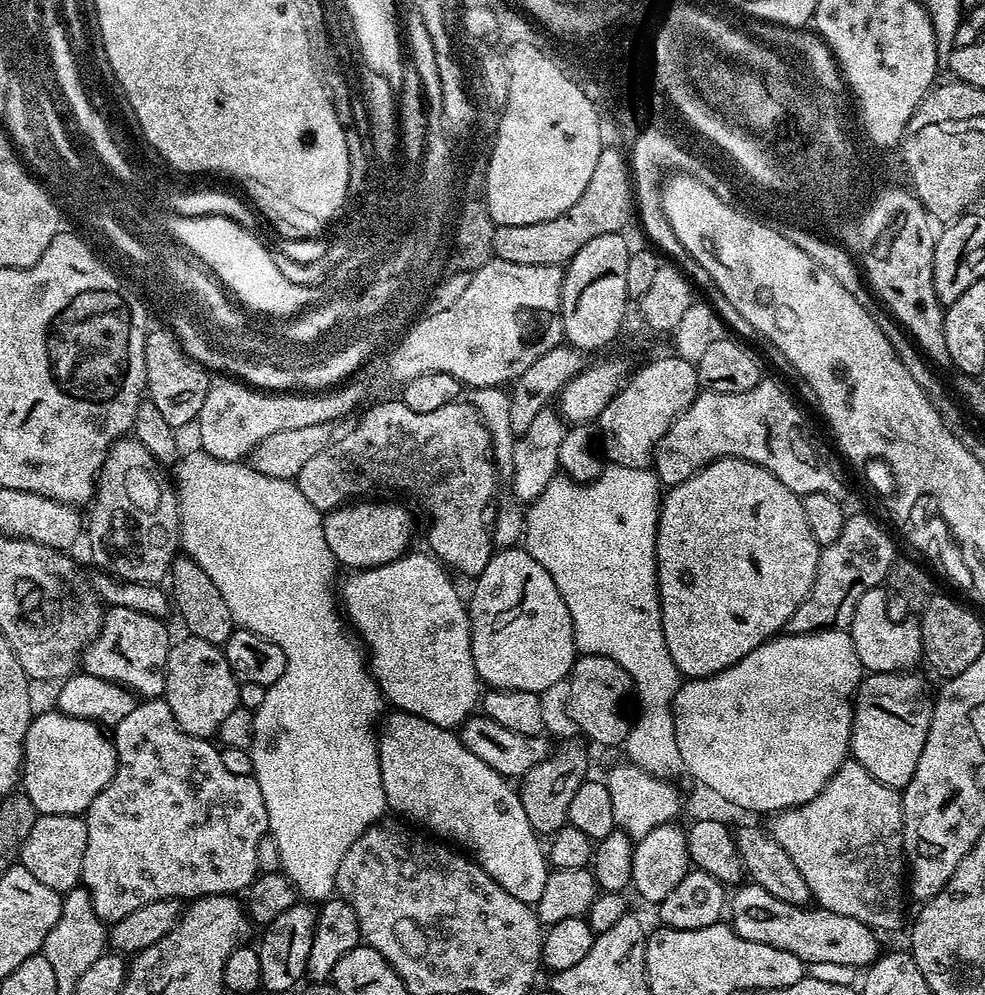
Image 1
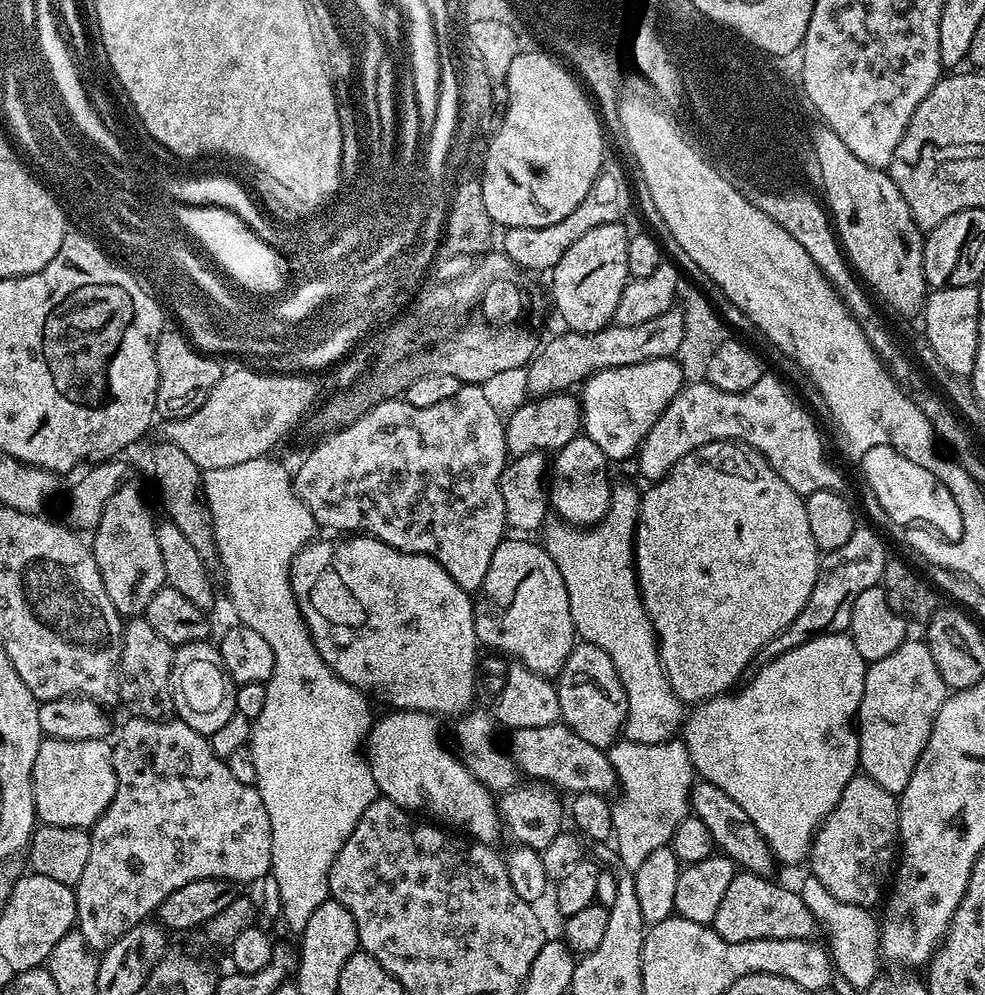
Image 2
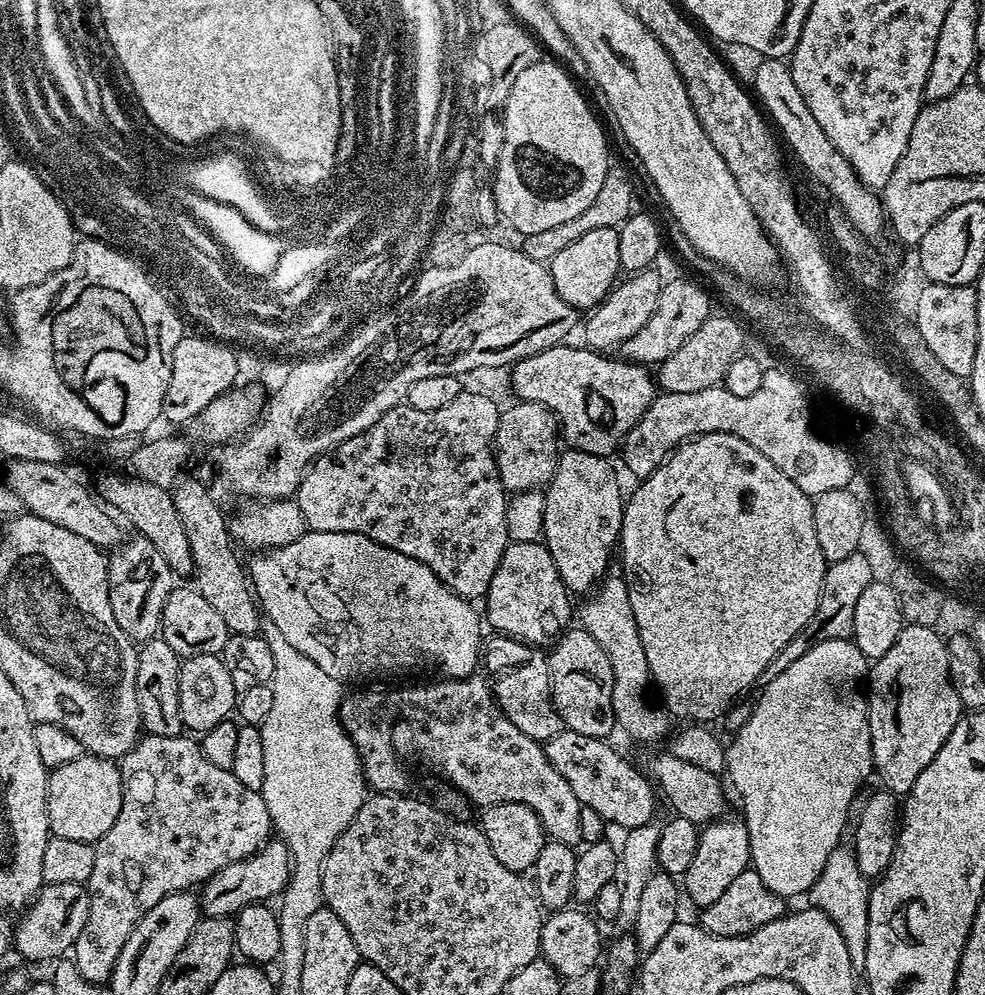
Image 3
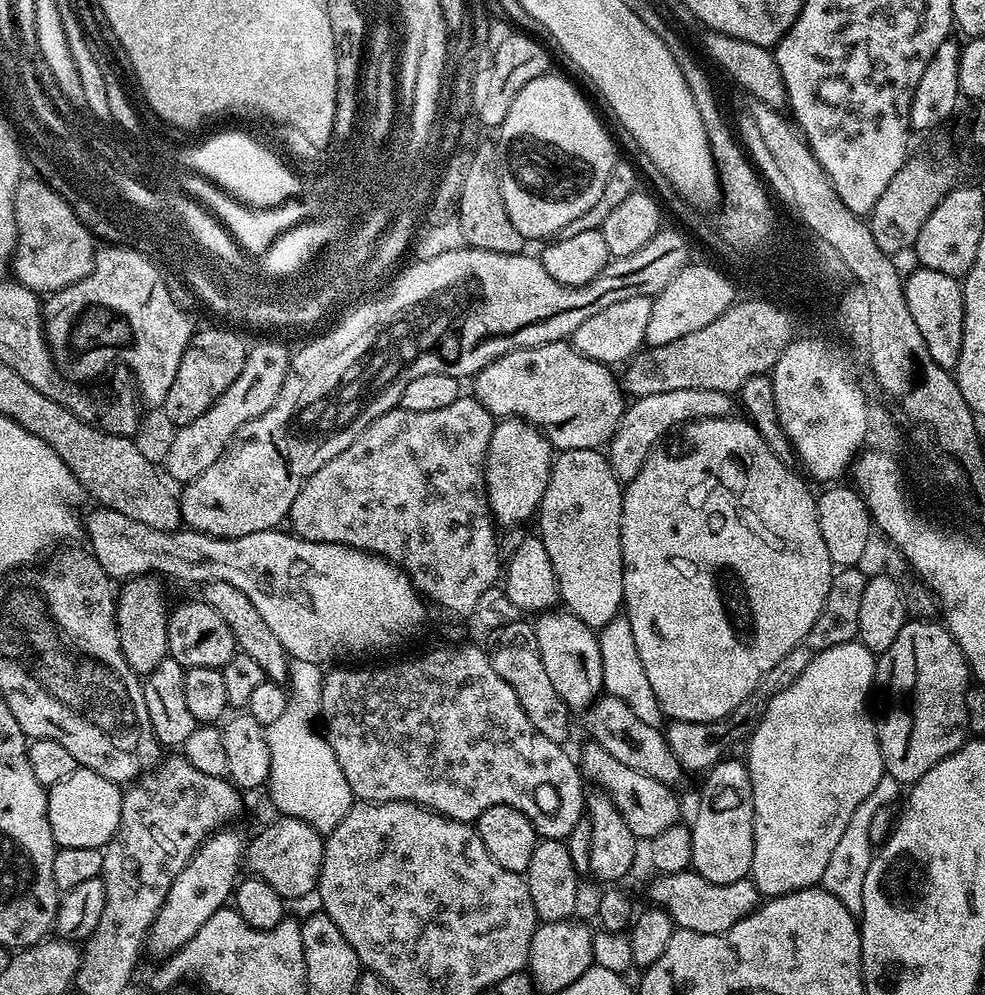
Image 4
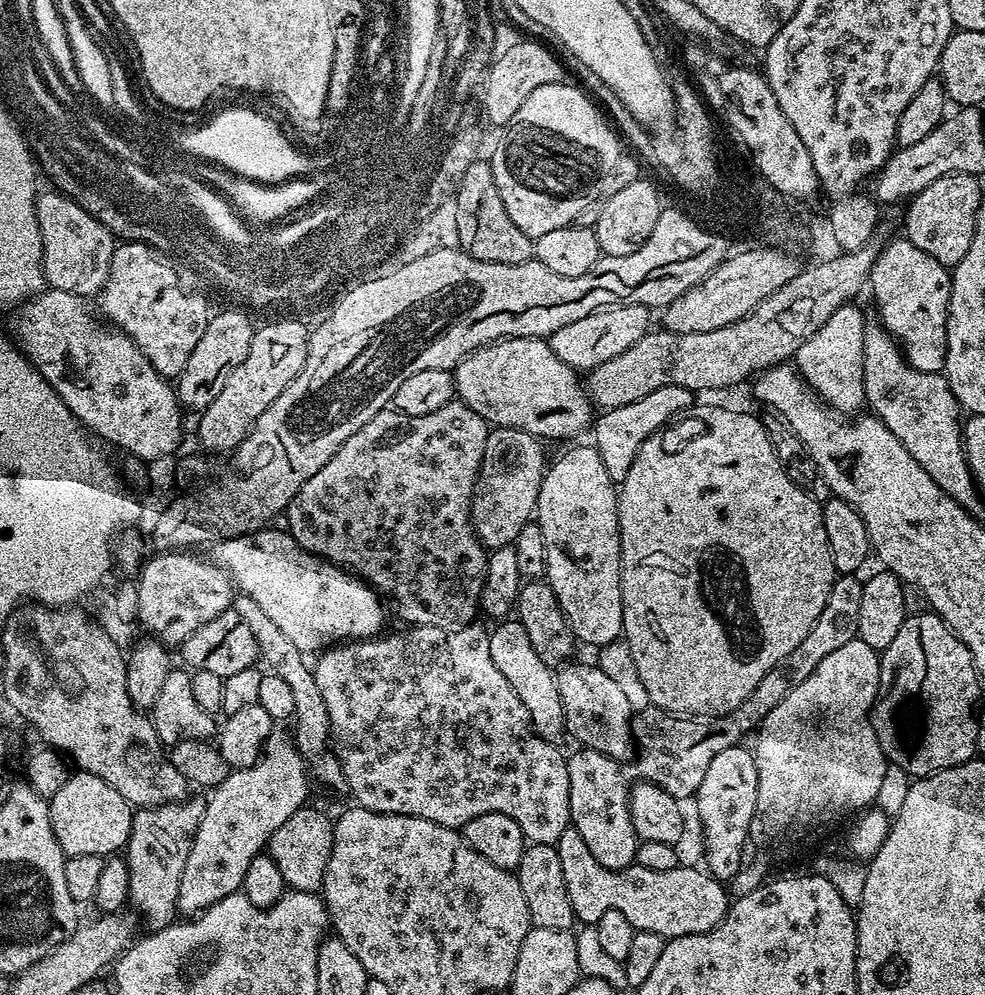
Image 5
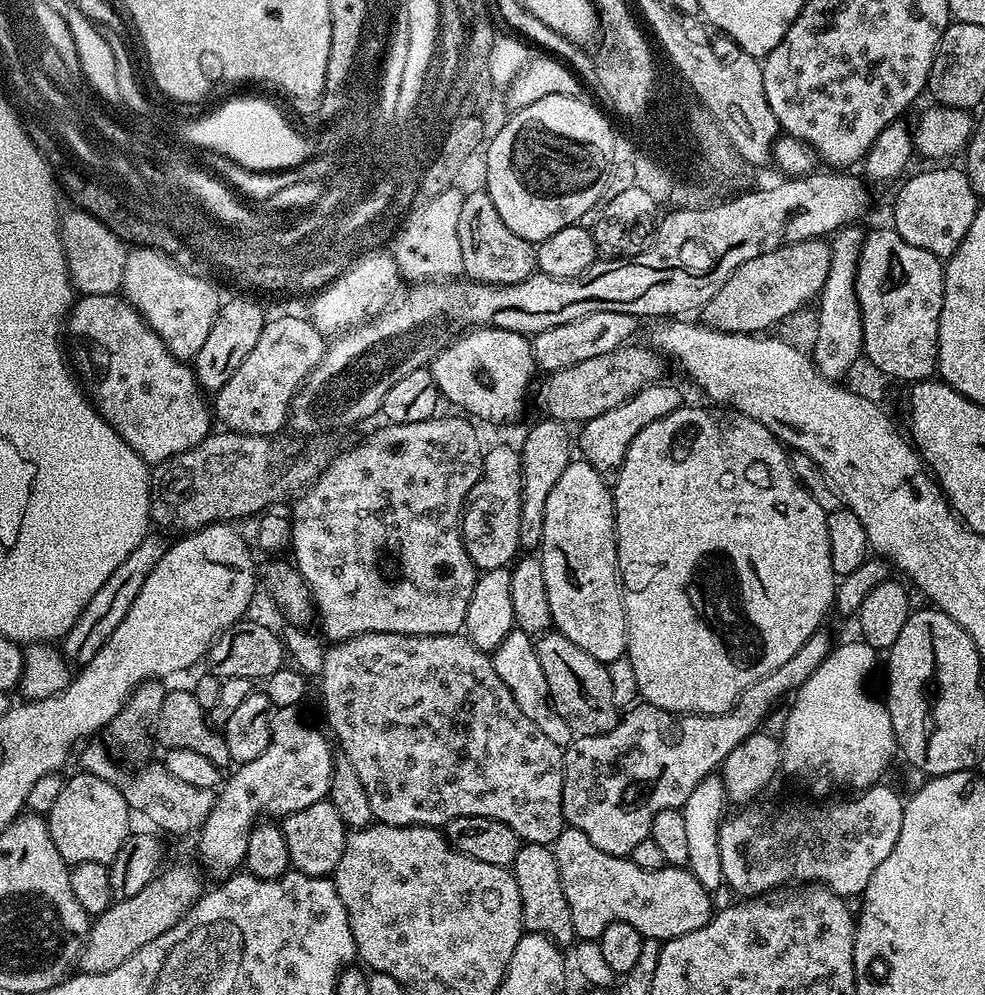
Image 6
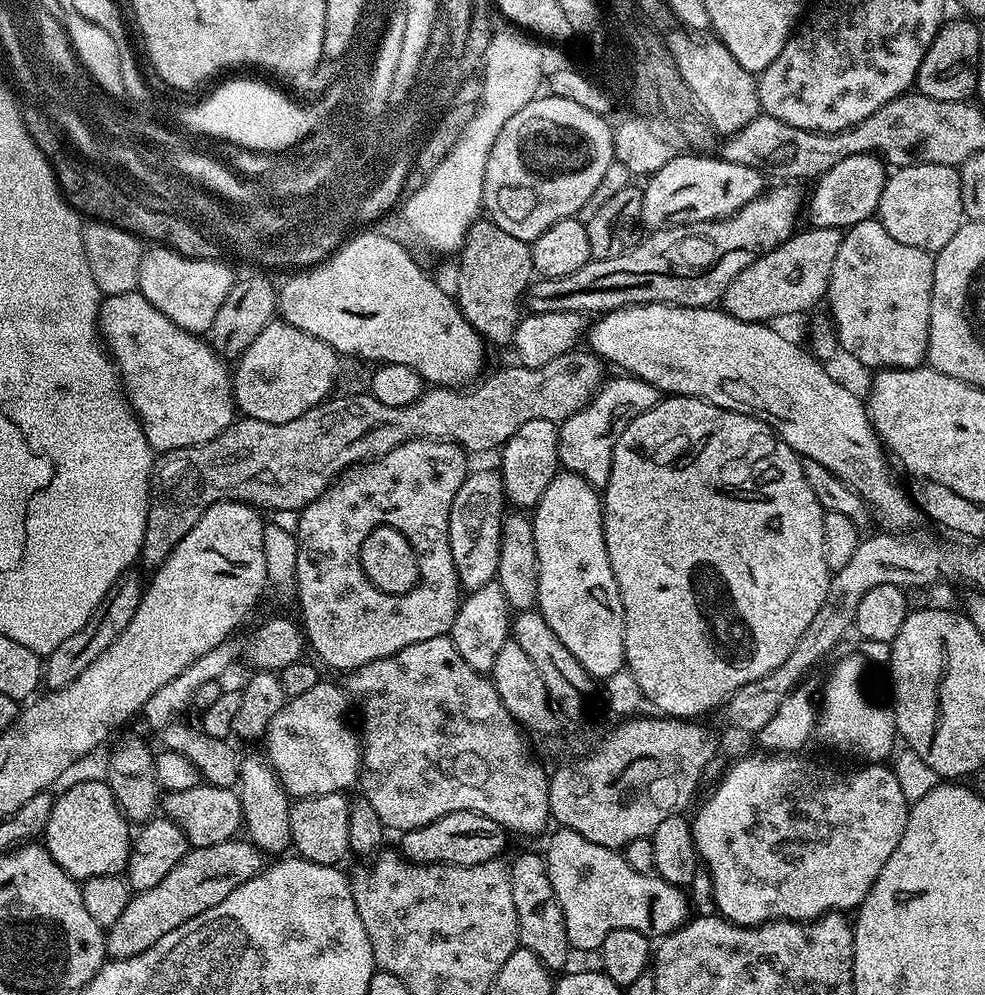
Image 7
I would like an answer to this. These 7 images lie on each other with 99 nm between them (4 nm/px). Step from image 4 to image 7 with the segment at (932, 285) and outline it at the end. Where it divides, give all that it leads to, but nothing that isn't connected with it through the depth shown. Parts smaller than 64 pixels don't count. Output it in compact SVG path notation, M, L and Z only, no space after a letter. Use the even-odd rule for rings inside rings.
M879 219L847 229L826 295L837 345L871 370L921 367L928 358L935 265L933 253L890 238Z

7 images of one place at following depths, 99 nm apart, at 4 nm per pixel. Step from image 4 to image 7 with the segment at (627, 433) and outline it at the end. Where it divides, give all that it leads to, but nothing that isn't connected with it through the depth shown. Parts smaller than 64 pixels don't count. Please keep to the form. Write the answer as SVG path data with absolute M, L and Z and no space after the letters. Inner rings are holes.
M616 374L613 380L612 377L607 379L600 385L592 401L559 425L561 469L578 474L590 487L603 490L610 478L612 446L616 437L629 422L638 418L638 414L646 414L646 410L653 408L661 399L662 393L657 388L637 376Z

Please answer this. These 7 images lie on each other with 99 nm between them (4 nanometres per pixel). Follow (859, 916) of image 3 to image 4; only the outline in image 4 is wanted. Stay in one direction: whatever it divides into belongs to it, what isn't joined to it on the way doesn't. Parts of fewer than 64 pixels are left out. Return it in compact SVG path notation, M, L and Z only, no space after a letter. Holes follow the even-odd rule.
M884 775L874 786L874 790L854 810L846 831L842 833L842 839L830 854L830 862L826 862L826 874L822 881L822 887L834 896L853 914L859 914L862 910L862 886L866 882L866 870L870 870L874 855L874 845L870 838L870 822L874 820L874 814L878 810L892 806L896 799L899 801L902 796L902 786L890 775Z

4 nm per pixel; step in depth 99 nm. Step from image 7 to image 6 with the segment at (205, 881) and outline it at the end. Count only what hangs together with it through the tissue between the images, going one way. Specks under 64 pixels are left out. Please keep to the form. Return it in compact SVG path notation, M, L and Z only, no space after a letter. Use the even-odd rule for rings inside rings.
M196 864L165 867L150 883L142 886L134 898L116 900L101 916L95 917L88 929L88 939L84 941L84 951L80 953L79 967L86 972L114 970L114 966L122 966L126 958L138 954L146 942L154 942L158 934L166 934L166 930L173 928L206 891L205 873L201 865Z

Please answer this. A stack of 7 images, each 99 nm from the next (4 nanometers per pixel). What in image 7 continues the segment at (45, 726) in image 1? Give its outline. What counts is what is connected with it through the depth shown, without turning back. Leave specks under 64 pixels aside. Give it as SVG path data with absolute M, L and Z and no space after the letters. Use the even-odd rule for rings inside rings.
M103 779L80 780L72 784L61 796L52 801L50 818L42 833L42 843L48 849L50 858L62 868L66 875L77 882L83 882L95 876L118 876L127 869L128 849L130 847L129 821L124 819L120 808L114 802L114 794Z

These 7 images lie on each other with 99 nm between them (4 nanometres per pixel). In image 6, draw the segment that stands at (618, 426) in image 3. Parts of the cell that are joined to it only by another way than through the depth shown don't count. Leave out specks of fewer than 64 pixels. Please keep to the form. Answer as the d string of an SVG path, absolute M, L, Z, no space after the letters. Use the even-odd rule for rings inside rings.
M489 326L487 328L472 328L445 344L432 357L430 371L441 397L447 403L449 400L456 407L453 409L459 410L477 421L493 420L496 424L504 424L507 420L516 420L523 414L524 403L527 400L529 403L530 400L532 375L537 375L538 369L532 357L532 341L525 333Z

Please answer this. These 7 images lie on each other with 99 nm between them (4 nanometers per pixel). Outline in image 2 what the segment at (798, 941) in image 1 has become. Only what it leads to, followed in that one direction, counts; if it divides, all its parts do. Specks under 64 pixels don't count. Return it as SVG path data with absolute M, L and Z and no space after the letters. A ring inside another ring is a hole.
M737 871L710 927L726 942L806 940L815 937L818 923L814 914L806 910L806 902L802 902L799 891L795 887L783 888L774 881L753 872Z

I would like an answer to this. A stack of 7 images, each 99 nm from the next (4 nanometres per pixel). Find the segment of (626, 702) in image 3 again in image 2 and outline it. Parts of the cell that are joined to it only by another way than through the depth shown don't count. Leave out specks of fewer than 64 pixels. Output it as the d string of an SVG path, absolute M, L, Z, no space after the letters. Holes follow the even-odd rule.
M617 483L612 490L608 513L600 521L591 526L573 526L559 518L553 519L542 529L542 543L550 558L554 558L562 574L562 582L566 582L570 618L574 618L577 637L585 644L598 646L598 650L606 650L610 662L614 662L614 670L618 670L628 703L628 720L624 723L623 735L634 743L656 744L668 742L681 731L686 708L674 694L664 672L660 648L656 645L656 631L648 611L644 609L640 584L636 580L636 523L640 517L641 495L639 487L636 489L632 484Z

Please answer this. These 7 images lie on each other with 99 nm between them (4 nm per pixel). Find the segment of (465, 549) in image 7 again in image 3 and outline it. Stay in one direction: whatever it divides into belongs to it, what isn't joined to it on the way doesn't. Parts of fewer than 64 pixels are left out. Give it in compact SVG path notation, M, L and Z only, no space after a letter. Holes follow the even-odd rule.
M512 402L500 413L498 430L494 441L496 469L505 493L515 494L539 489L547 485L556 469L558 451L558 421L556 415L546 406L534 402Z

